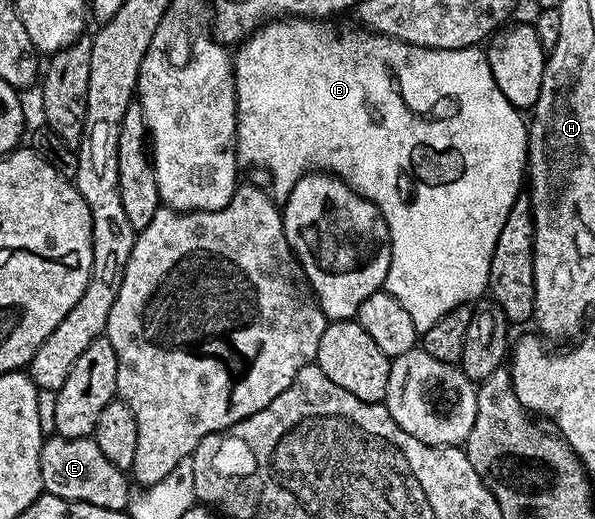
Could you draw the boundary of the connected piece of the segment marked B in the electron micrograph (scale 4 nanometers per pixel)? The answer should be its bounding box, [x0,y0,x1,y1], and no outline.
[232,18,528,334]

